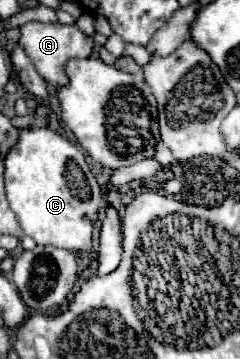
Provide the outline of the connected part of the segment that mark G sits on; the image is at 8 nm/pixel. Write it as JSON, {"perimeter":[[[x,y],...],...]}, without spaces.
{"perimeter":[[[28,22],[20,28],[20,48],[28,54],[32,64],[36,66],[38,74],[52,86],[60,88],[68,84],[68,74],[66,74],[66,62],[72,58],[88,58],[94,50],[94,40],[86,36],[76,24],[44,24],[44,22]]]}

